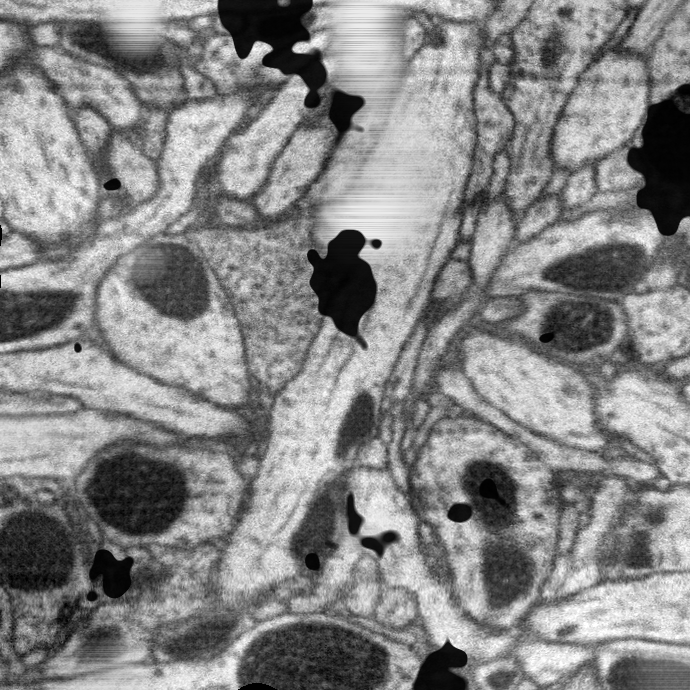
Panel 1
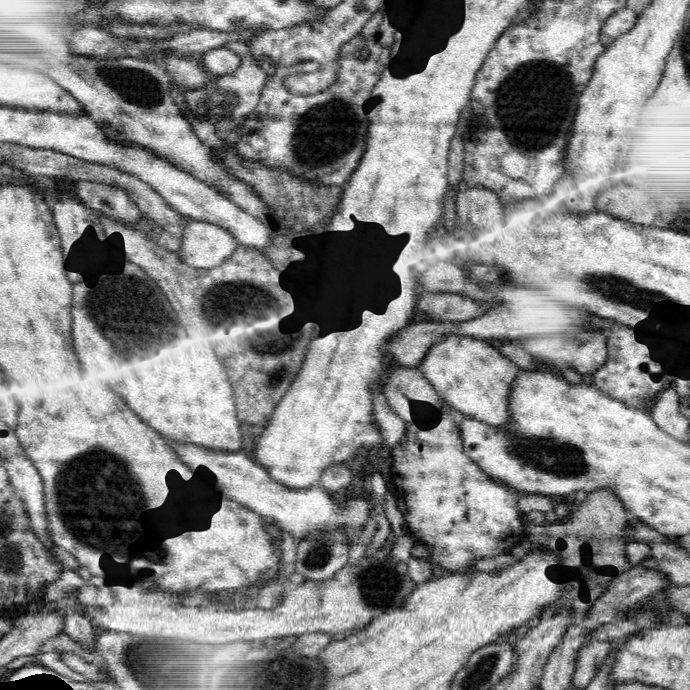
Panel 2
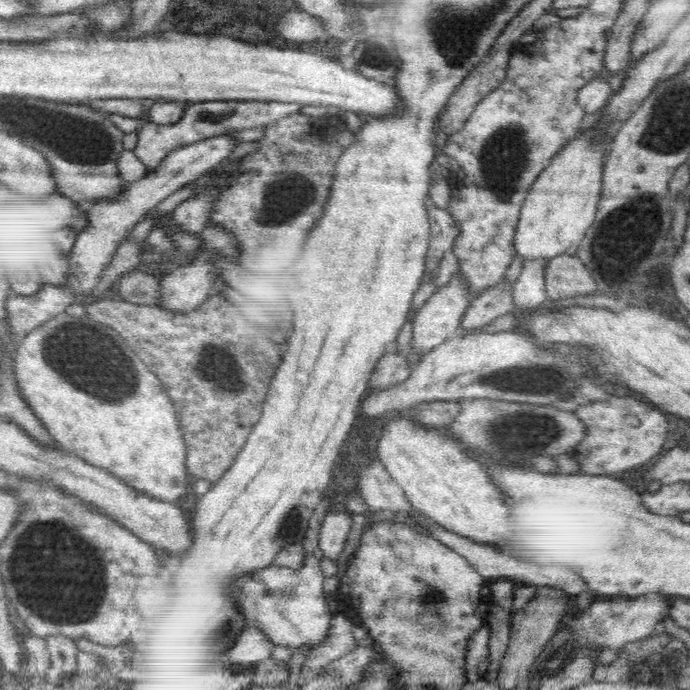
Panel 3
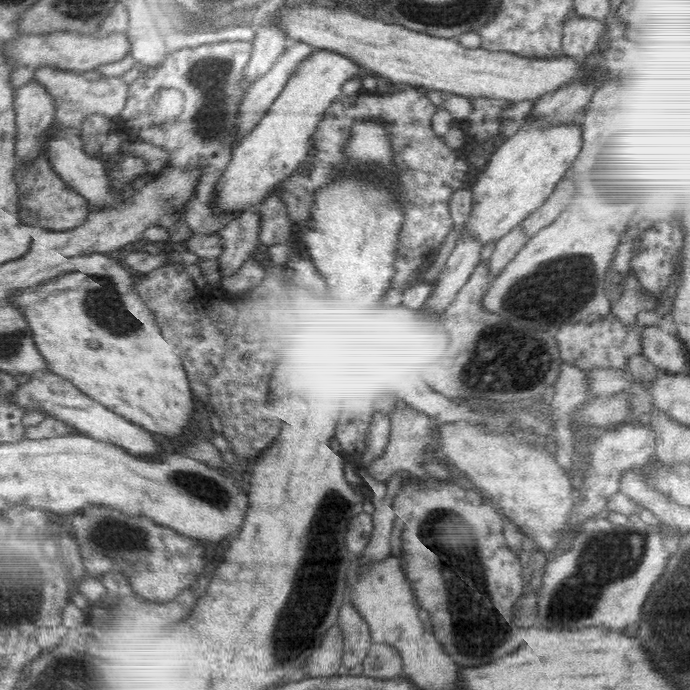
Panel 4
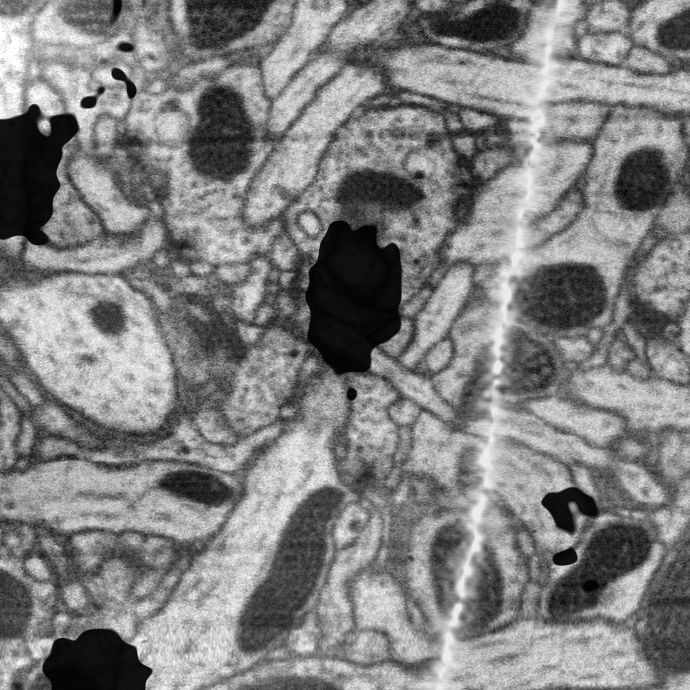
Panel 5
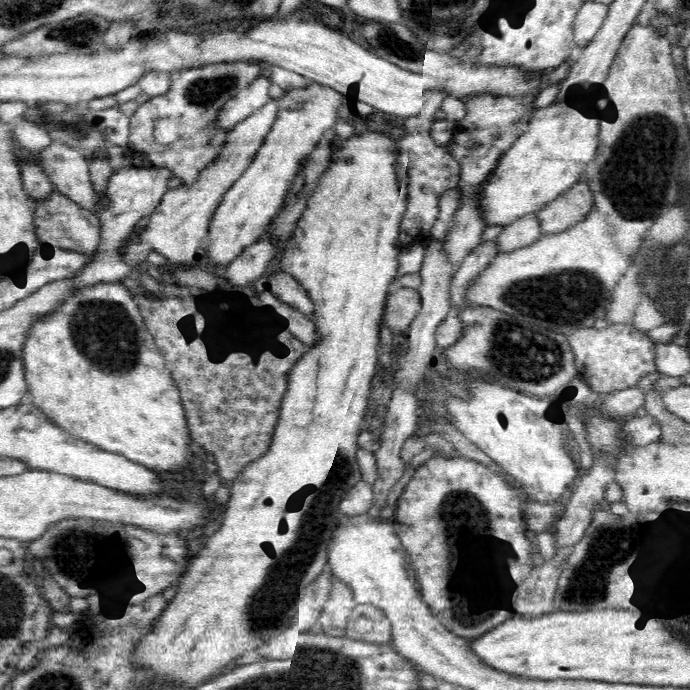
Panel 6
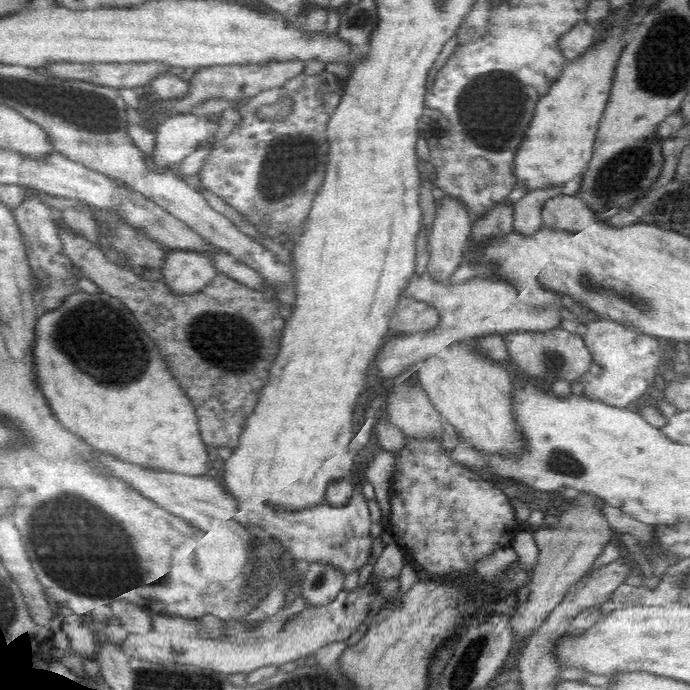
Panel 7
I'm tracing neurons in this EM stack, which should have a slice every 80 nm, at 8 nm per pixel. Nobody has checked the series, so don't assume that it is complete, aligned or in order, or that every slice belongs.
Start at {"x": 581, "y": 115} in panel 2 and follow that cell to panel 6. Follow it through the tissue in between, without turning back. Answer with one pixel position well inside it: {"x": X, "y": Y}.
{"x": 552, "y": 153}

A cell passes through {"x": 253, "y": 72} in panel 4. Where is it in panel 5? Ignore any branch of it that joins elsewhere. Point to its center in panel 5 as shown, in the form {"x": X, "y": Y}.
{"x": 323, "y": 5}

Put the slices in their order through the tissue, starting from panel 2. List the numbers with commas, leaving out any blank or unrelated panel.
2, 7, 3, 1, 6, 4, 5

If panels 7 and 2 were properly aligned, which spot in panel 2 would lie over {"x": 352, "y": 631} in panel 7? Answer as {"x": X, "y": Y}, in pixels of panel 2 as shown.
{"x": 349, "y": 620}

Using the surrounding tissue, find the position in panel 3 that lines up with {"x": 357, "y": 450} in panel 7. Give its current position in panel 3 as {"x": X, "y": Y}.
{"x": 310, "y": 511}

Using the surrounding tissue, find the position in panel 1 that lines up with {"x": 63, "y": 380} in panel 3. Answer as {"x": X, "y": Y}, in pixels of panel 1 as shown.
{"x": 146, "y": 306}

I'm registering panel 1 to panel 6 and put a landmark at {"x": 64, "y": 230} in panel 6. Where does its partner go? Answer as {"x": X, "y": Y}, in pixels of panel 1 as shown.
{"x": 123, "y": 169}

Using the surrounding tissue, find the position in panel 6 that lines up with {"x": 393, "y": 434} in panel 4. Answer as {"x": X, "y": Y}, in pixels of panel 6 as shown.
{"x": 419, "y": 418}

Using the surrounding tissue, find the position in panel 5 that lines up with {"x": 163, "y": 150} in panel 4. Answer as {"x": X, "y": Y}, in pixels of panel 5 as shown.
{"x": 173, "y": 170}

